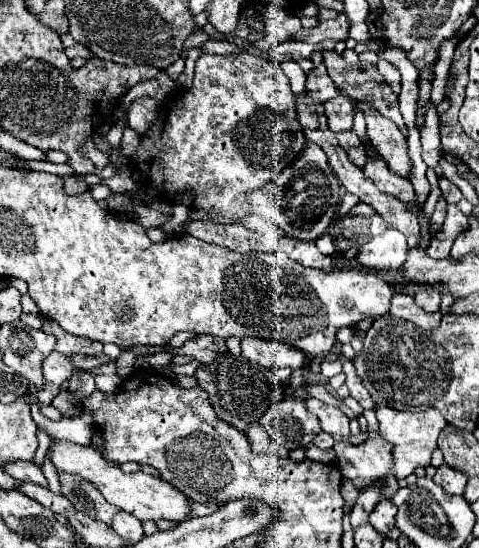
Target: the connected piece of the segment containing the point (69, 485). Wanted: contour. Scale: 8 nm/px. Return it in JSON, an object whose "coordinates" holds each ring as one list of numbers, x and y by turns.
{"coordinates":[[58,473,60,477,60,491,68,501,72,501,76,511,82,511,94,519,104,521,106,525,112,523,114,513,118,507,110,505,94,485,88,485,88,481,80,481,80,477,72,477,70,473]]}

